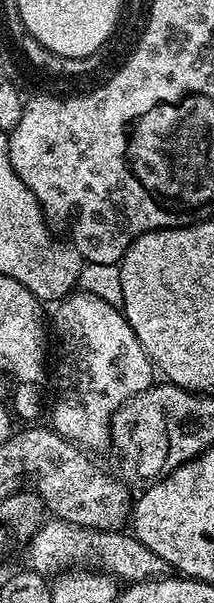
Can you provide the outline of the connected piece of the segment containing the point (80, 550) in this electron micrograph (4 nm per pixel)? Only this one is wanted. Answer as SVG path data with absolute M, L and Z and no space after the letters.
M48 519L30 538L29 549L30 569L46 576L70 569L75 565L84 565L87 560L99 564L102 571L113 575L116 579L128 583L149 582L166 577L171 570L161 556L147 548L130 533L122 531L93 530L86 526L73 525L61 519Z

